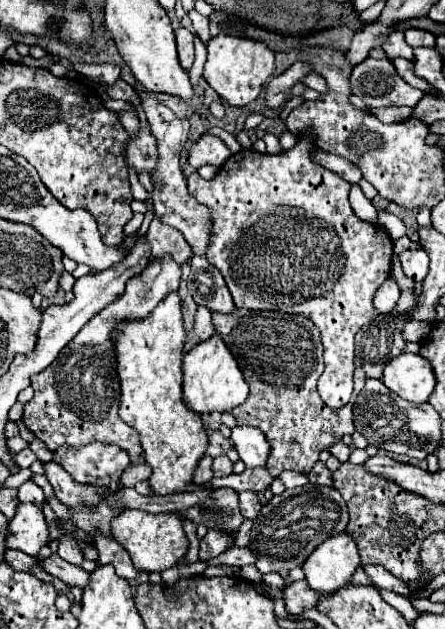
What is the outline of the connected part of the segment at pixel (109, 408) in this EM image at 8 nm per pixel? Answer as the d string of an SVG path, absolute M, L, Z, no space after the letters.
M169 256L153 262L139 278L131 278L127 282L125 294L117 298L117 302L105 306L101 314L95 314L81 328L81 332L73 338L73 342L69 342L69 346L61 350L49 368L35 374L35 398L25 404L23 422L35 434L35 438L47 444L51 452L65 444L71 448L81 448L89 442L103 442L123 448L133 464L145 462L137 430L125 424L117 414L121 388L117 378L113 330L117 330L121 322L135 322L149 316L167 294L179 288L179 278L181 268Z

